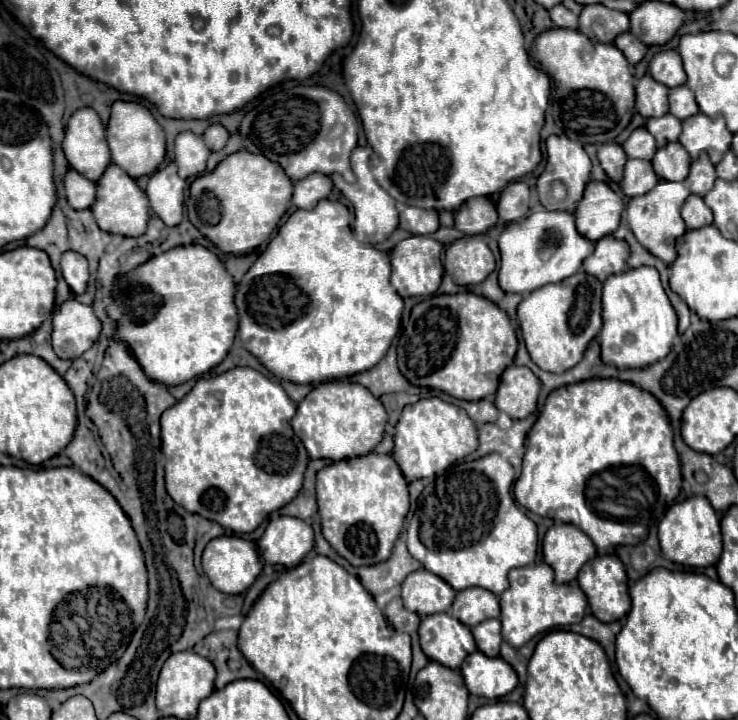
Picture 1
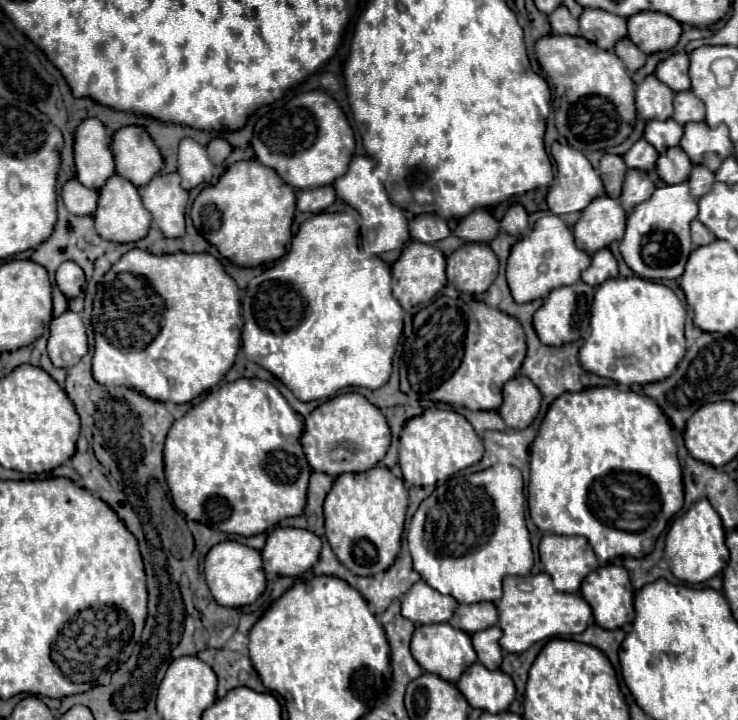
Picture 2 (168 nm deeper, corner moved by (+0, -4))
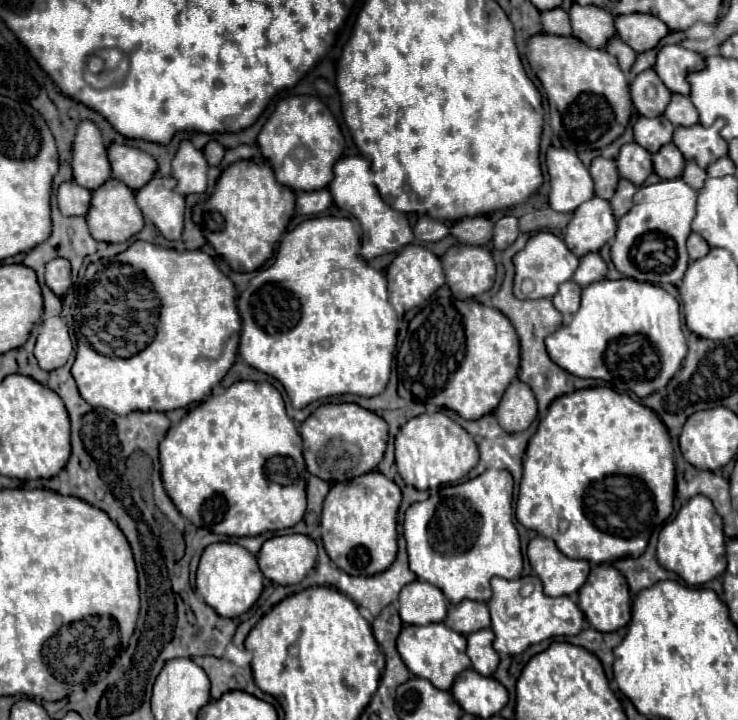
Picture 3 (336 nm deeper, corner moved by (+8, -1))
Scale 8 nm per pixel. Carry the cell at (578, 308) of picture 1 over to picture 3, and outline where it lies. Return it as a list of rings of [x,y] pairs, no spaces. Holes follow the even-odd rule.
[[[568,280],[568,282],[564,282],[564,284],[560,286],[560,290],[558,290],[558,294],[552,298],[552,302],[554,302],[554,306],[556,306],[562,314],[574,314],[574,310],[578,310],[580,292],[582,292],[582,288],[580,288],[576,282]]]

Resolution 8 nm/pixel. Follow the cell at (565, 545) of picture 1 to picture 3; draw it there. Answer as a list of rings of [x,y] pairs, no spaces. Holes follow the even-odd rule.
[[[536,536],[528,544],[528,560],[534,573],[542,580],[546,596],[570,596],[582,588],[590,574],[586,560],[572,560],[564,556],[554,540]]]

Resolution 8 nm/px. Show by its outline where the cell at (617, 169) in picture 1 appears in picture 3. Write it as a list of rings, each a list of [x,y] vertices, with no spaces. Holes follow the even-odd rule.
[[[594,158],[590,164],[590,174],[594,178],[594,190],[598,198],[610,200],[616,192],[618,186],[618,170],[616,170],[616,162],[608,160],[608,158]]]

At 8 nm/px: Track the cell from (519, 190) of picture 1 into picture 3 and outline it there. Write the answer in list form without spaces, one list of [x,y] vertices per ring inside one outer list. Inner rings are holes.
[[[504,216],[494,224],[494,248],[506,250],[518,238],[518,220],[514,216]]]

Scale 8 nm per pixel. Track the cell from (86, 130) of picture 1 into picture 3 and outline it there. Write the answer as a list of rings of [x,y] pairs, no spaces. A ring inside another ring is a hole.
[[[80,122],[72,146],[72,170],[74,180],[88,188],[96,190],[110,178],[110,162],[106,156],[106,146],[102,142],[100,130],[94,122]]]

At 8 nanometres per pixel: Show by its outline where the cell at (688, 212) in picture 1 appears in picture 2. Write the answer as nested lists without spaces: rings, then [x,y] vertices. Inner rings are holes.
[[[694,219],[690,227],[692,227],[692,243],[694,243],[694,247],[706,245],[706,243],[710,243],[710,241],[716,239],[716,237],[710,233],[710,229],[708,229],[706,225],[702,225],[698,219]]]

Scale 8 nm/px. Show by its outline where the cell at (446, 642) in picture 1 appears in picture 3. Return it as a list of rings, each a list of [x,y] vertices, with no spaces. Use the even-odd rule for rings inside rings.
[[[406,624],[398,636],[396,650],[406,664],[406,668],[418,676],[434,682],[438,690],[450,690],[456,676],[462,670],[470,668],[470,658],[466,656],[466,636],[450,630],[446,624],[426,624],[426,626],[410,626]]]

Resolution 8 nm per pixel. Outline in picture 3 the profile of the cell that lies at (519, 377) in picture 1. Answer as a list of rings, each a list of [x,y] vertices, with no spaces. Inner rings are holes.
[[[514,380],[506,388],[506,394],[504,394],[502,402],[498,404],[498,408],[494,410],[494,414],[506,432],[512,434],[512,432],[526,430],[538,414],[536,398],[534,398],[530,386],[526,386],[520,380]]]

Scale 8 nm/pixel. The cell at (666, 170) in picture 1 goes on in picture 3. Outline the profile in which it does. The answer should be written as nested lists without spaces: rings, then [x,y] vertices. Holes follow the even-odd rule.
[[[670,142],[666,146],[662,146],[662,150],[658,150],[658,154],[654,154],[654,170],[656,174],[666,180],[666,178],[678,178],[684,170],[684,158],[680,154],[680,150]]]

